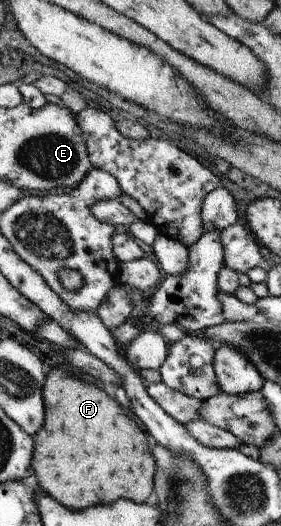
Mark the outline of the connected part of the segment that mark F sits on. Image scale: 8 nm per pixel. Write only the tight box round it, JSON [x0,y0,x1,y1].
[33,368,157,510]

